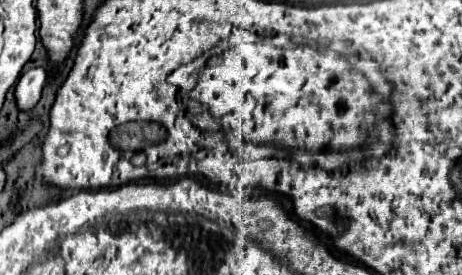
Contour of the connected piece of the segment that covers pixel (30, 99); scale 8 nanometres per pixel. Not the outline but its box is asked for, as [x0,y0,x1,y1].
[16,66,46,110]

